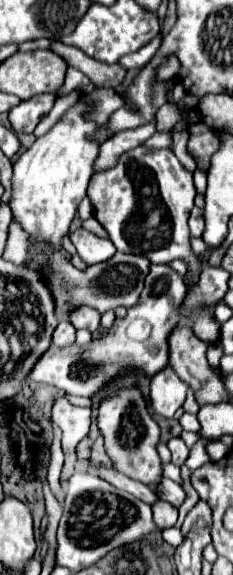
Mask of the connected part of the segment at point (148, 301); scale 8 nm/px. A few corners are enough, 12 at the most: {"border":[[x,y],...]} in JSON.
{"border":[[151,265],[125,319],[51,345],[27,379],[91,397],[123,371],[169,363],[187,285]]}

